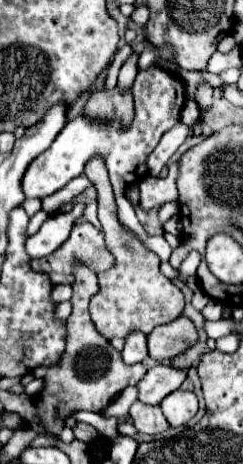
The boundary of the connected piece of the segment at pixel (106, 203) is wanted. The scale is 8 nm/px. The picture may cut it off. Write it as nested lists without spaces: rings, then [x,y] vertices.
[[[93,157],[85,165],[85,175],[95,183],[99,193],[99,221],[105,235],[107,249],[115,255],[115,267],[107,273],[99,273],[99,293],[91,299],[89,313],[95,329],[107,337],[127,337],[133,331],[141,331],[145,335],[151,333],[157,325],[171,323],[183,313],[185,299],[183,293],[159,271],[159,257],[147,249],[139,237],[125,229],[117,217],[115,195],[107,177],[105,163],[99,157]]]

